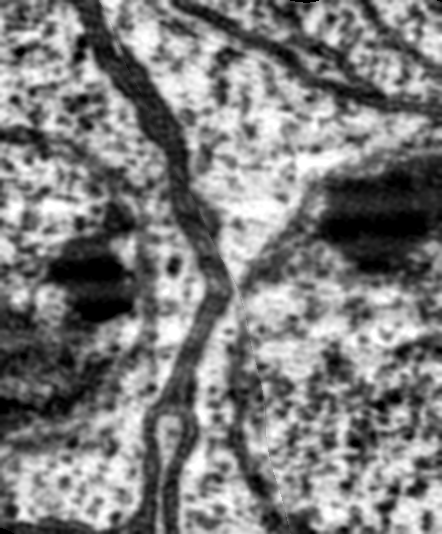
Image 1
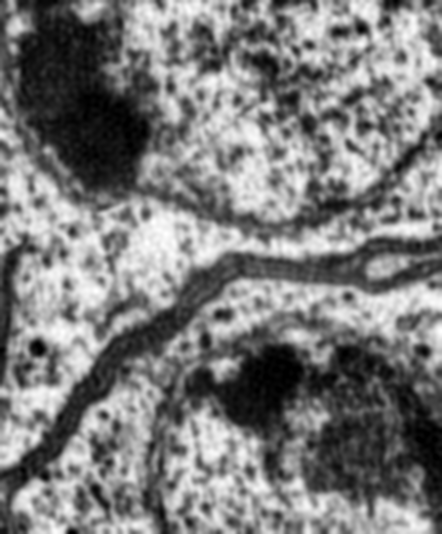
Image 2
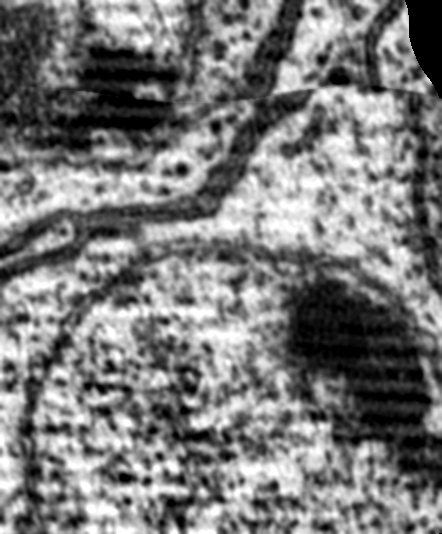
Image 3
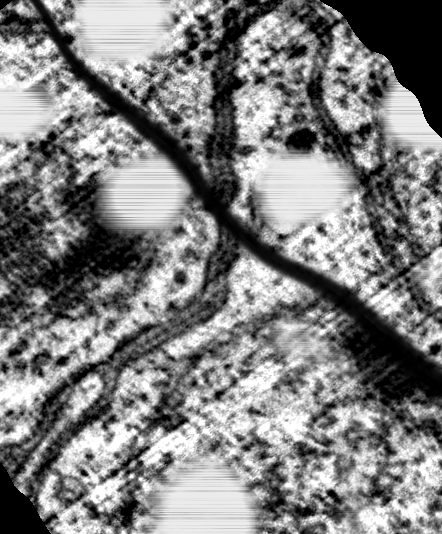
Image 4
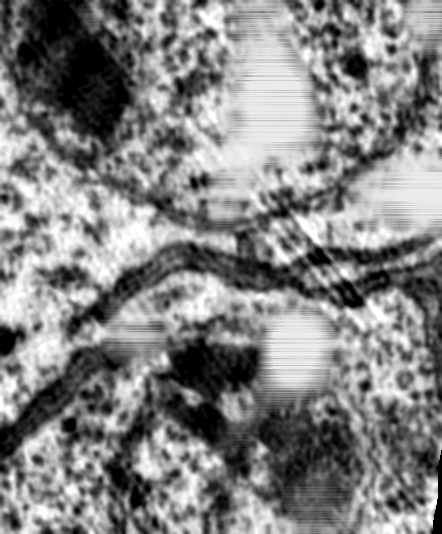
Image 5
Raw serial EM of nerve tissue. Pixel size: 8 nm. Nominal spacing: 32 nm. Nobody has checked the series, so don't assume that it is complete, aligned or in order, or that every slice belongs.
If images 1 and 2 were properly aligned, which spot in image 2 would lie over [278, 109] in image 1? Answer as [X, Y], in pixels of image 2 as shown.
[64, 248]

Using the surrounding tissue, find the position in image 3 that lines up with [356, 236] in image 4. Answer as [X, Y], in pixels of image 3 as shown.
[396, 187]

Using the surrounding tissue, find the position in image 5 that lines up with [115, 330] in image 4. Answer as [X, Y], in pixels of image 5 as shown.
[260, 298]

